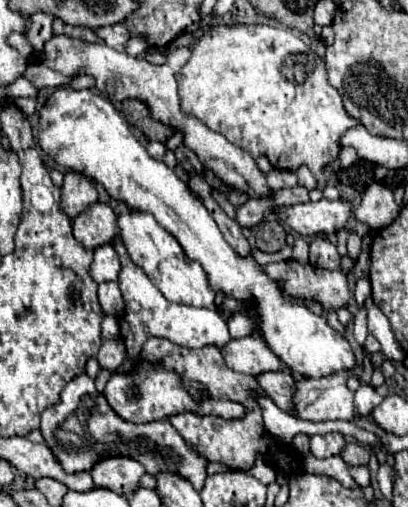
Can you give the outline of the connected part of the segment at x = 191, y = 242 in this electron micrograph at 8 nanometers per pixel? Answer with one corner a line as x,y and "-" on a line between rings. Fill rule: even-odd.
60,86
40,110
38,132
40,148
60,166
98,180
112,198
126,202
130,208
150,212
174,234
184,252
204,266
216,292
234,296
242,304
256,300
260,336
286,368
308,378
322,378
342,368
354,368
356,360
346,338
332,330
324,316
312,314
302,304
292,304
252,256
240,258
224,240
202,202
186,190
188,186
164,162
148,156
146,148
130,132
124,116
102,94

